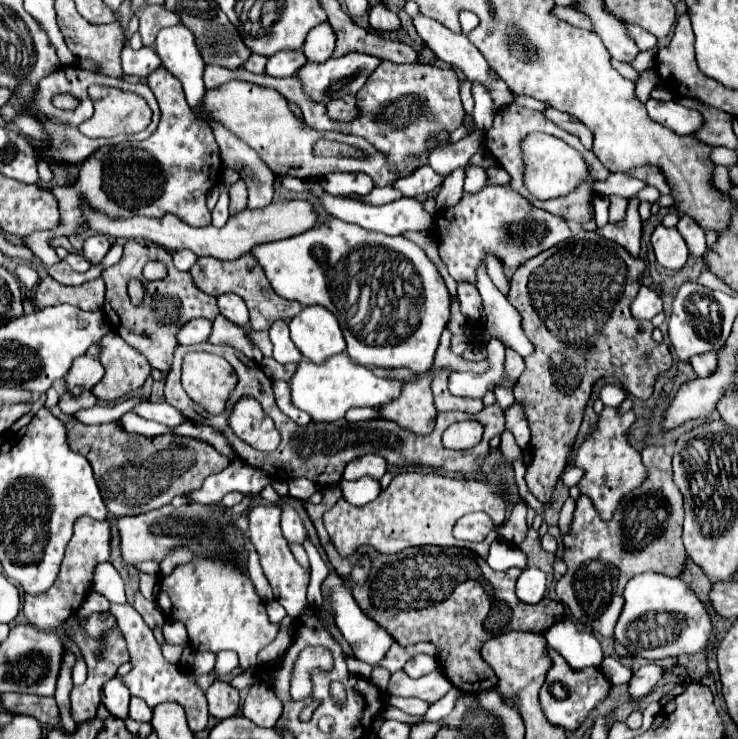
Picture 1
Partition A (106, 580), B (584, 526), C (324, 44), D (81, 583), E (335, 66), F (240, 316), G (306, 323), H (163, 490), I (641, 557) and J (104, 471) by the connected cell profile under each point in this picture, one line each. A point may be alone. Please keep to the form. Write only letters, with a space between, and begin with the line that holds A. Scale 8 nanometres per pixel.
A
B I
C
D
E
F
G
H J

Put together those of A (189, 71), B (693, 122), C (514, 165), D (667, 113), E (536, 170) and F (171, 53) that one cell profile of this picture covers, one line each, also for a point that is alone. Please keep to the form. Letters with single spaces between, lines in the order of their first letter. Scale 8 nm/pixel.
A F
B D
C
E

